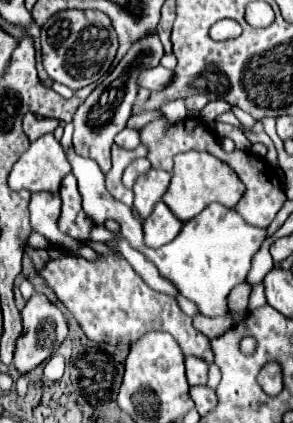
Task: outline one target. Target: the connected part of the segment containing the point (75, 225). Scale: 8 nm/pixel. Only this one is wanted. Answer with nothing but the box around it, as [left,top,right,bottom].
[58,173,92,239]

